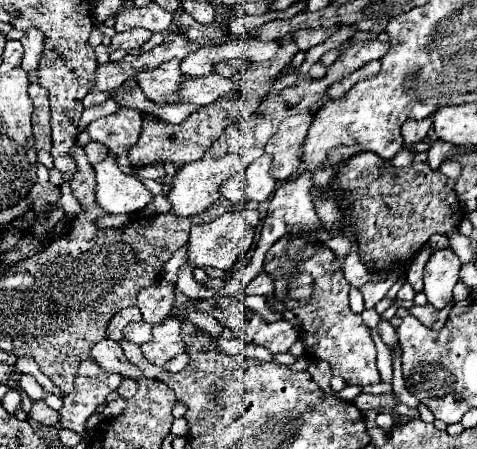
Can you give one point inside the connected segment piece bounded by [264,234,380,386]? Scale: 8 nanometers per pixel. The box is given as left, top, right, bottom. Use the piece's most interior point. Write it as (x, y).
(333, 332)

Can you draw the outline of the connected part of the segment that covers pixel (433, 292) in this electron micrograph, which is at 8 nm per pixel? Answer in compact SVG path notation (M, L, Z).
M436 250L424 268L424 292L434 308L444 308L452 300L452 288L458 282L460 260L450 250Z

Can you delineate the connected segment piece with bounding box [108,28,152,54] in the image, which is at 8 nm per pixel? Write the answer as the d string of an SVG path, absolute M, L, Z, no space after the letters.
M132 28L128 32L122 32L122 34L116 34L112 38L112 44L108 46L108 52L112 54L114 50L122 48L122 50L138 50L144 42L148 42L152 36L150 30L144 30L144 28Z

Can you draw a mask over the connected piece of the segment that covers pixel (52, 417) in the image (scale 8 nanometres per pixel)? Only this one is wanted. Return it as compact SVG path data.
M34 400L32 410L30 410L30 418L38 420L38 422L42 422L46 426L56 426L58 420L60 420L60 414L56 410L48 408L44 400Z

